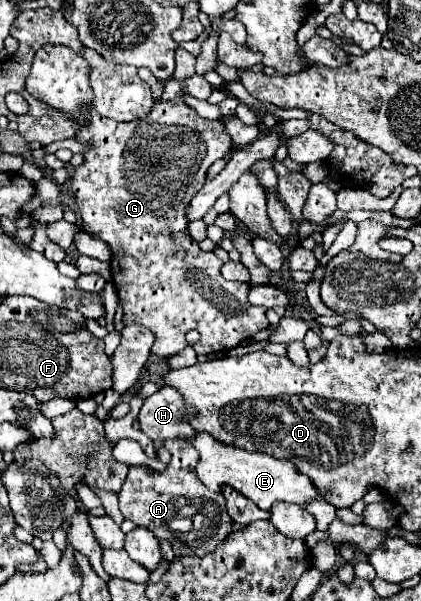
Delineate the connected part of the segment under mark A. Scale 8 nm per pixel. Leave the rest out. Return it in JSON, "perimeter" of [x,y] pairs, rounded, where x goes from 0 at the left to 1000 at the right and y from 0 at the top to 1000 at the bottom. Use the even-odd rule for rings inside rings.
{"perimeter":[[[394,730],[385,734],[385,740],[409,754],[399,777],[385,787],[371,787],[342,774],[314,774],[280,820],[285,850],[328,877],[361,884],[380,900],[404,900],[418,927],[494,923],[551,884],[551,867],[537,850],[532,830],[523,820],[489,814],[466,794],[461,777],[470,770],[470,750],[451,734]]]}

